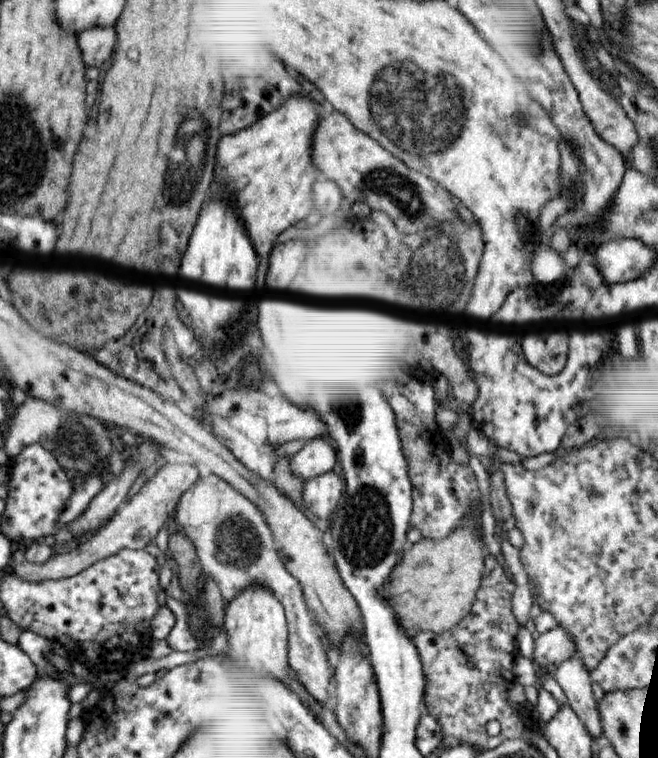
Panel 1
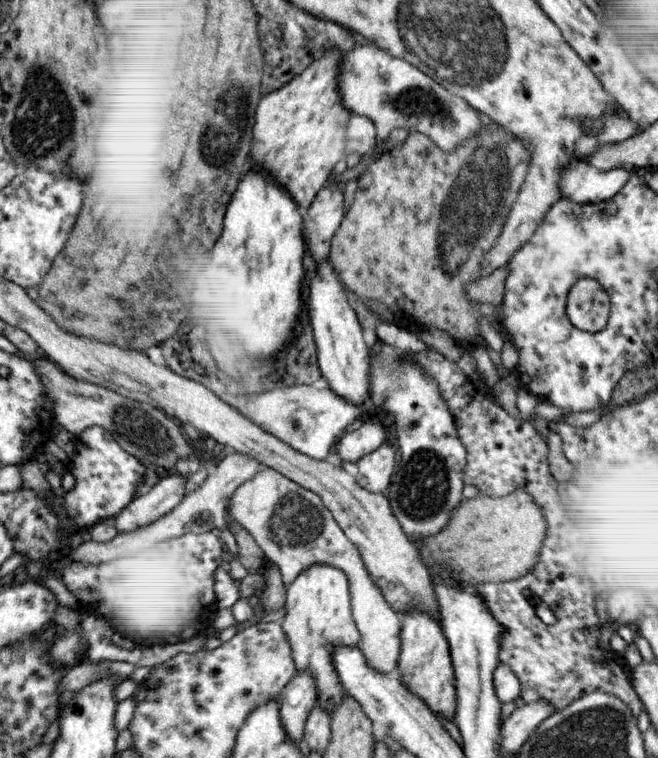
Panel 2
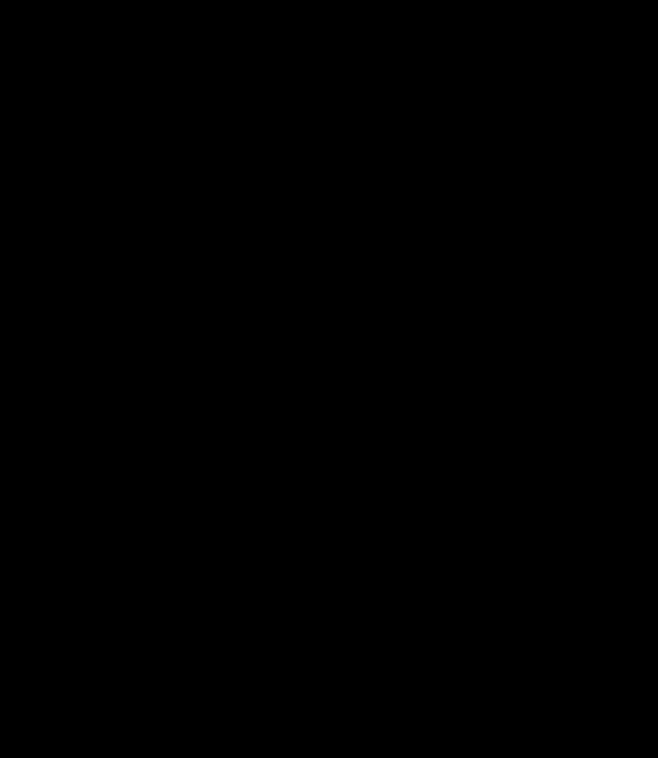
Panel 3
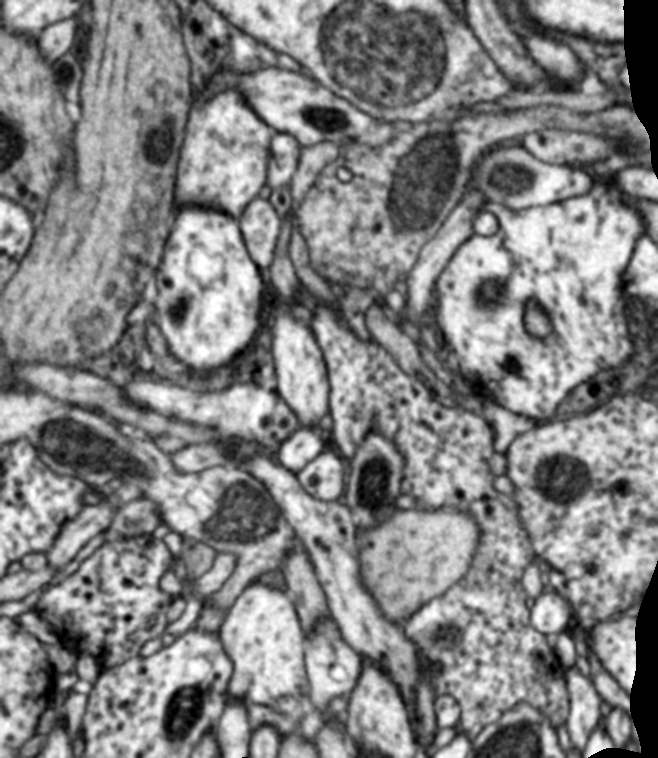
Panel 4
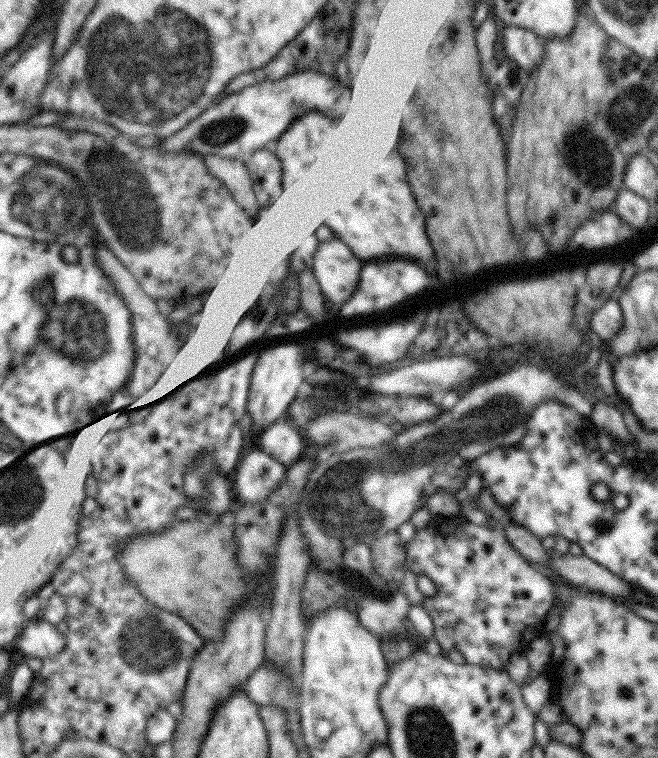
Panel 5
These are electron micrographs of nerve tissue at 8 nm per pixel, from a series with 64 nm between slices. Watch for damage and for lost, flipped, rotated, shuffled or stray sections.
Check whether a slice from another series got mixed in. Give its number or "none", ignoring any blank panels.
none

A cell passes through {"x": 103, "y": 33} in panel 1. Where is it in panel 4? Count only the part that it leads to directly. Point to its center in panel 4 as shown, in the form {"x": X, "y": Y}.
{"x": 56, "y": 41}

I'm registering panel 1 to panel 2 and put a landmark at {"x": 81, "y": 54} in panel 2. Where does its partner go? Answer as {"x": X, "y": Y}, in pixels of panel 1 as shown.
{"x": 55, "y": 96}

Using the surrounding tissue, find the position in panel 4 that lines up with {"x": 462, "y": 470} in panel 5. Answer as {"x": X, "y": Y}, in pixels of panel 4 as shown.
{"x": 112, "y": 495}

